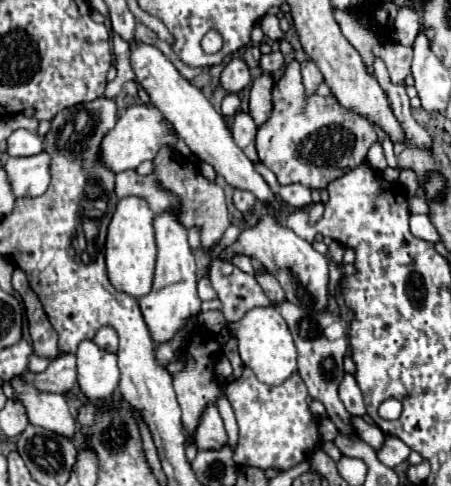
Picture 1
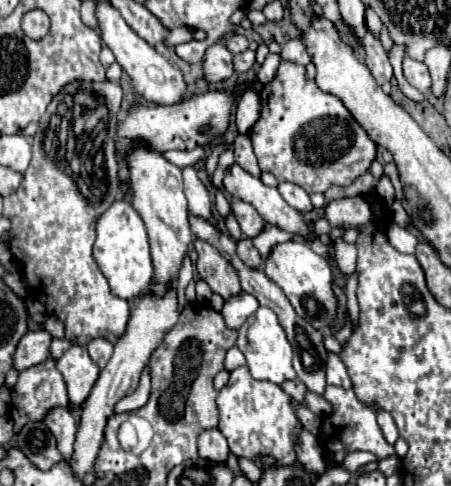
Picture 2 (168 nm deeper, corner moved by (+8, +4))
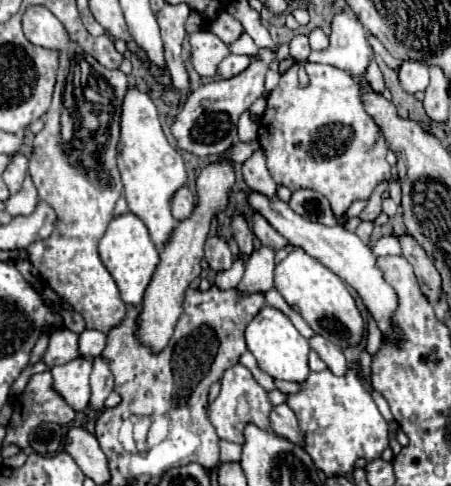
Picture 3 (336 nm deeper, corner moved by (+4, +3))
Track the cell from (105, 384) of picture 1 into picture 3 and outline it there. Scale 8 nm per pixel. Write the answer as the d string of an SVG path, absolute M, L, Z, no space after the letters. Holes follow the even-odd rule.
M76 357L64 365L52 367L54 389L64 397L64 401L74 411L82 411L88 407L90 371L92 371L92 361L86 357Z

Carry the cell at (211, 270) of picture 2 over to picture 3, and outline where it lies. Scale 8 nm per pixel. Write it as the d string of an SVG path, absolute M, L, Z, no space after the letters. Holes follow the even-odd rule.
M212 237L212 239L206 241L206 245L204 245L204 259L208 261L210 269L216 271L216 273L230 269L232 263L234 263L234 257L232 257L226 241L220 239L220 237Z

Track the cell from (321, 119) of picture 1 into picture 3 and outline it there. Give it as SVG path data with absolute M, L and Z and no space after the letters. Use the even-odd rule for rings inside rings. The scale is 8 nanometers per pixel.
M306 63L306 73L310 75L306 87L302 87L298 81L298 65L290 67L280 77L278 87L266 99L268 105L260 117L258 143L266 155L268 171L278 185L286 185L290 191L300 187L314 189L330 201L336 215L344 215L354 201L368 199L378 181L390 179L392 167L386 161L388 147L384 143L382 131L364 111L358 83L350 73L320 63Z

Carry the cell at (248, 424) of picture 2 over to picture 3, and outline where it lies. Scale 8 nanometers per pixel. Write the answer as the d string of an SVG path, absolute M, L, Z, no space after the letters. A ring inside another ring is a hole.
M238 363L224 373L220 383L222 383L220 395L208 407L208 417L210 417L212 425L216 427L216 433L220 439L244 445L244 425L248 425L248 421L252 421L254 425L260 425L260 429L270 429L268 417L270 417L274 405L270 403L268 393L256 383L250 369L246 369L244 365Z

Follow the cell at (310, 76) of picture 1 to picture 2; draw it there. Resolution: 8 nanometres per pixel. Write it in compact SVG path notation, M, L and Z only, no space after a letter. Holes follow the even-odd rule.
M292 38L292 40L288 40L286 44L284 44L284 48L282 48L282 58L284 60L290 60L290 62L296 62L296 64L308 64L310 62L310 56L308 56L308 52L306 52L306 46L304 46L304 42L302 42L302 38Z

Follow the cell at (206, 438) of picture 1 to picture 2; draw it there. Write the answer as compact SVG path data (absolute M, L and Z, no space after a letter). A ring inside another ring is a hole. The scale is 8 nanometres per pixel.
M218 428L202 432L202 436L198 440L198 450L200 450L202 458L216 462L216 464L226 464L228 456L230 456L228 442L224 440L224 436L220 436Z

